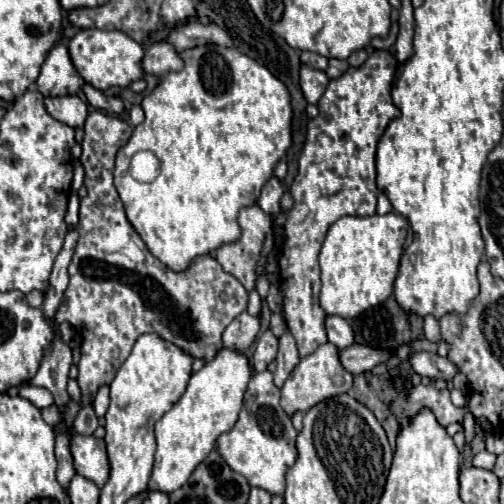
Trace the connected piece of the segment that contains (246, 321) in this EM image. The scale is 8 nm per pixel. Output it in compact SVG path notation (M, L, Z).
M242 312L228 324L228 328L222 334L222 342L226 348L236 348L240 352L246 352L254 342L258 328L260 328L260 320L250 316L248 312Z

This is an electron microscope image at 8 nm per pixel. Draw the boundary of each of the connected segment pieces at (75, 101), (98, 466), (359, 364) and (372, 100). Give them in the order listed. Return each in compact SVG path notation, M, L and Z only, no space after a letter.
M76 94L56 96L56 98L46 96L44 106L52 118L56 118L72 128L82 126L88 116L88 104L84 100L80 100L80 96L76 96Z
M70 430L70 436L72 436L70 450L72 450L76 472L92 480L98 488L104 488L110 476L110 462L108 462L104 440L98 440L94 436L80 436L74 430Z
M352 344L340 352L340 362L344 364L344 368L348 372L362 374L362 372L368 372L374 366L386 362L390 356L392 356L392 350L380 350L380 348Z
M374 50L362 66L350 66L340 78L330 80L318 102L318 116L308 122L298 174L290 186L294 206L286 216L284 246L278 258L284 318L298 342L300 356L308 356L326 342L326 312L318 302L318 254L330 224L340 216L370 216L376 212L376 144L388 122L400 114L390 98L396 64L394 54L388 50Z

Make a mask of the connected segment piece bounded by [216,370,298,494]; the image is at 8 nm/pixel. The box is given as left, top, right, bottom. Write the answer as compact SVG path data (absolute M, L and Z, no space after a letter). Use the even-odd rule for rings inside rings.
M264 370L252 376L240 418L230 432L218 436L216 448L226 464L242 474L250 486L264 488L270 494L282 494L286 486L284 474L296 462L296 434L290 416L280 406L280 388L274 386L272 372Z

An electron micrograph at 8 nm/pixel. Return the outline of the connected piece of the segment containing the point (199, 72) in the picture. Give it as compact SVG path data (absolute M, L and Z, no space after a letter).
M218 44L184 50L180 58L184 60L184 68L168 72L160 84L144 96L144 122L134 128L128 144L118 150L114 170L116 188L130 224L148 250L176 272L188 268L196 256L212 254L222 244L240 238L240 226L236 222L240 208L258 200L260 188L268 176L272 176L276 162L286 154L292 142L290 94L284 82L266 66L248 58L238 48Z

